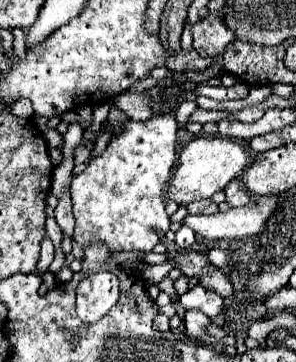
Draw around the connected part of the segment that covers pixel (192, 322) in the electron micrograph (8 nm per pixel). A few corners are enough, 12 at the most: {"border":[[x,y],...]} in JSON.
{"border":[[197,309],[187,311],[187,333],[203,335],[211,323]]}

